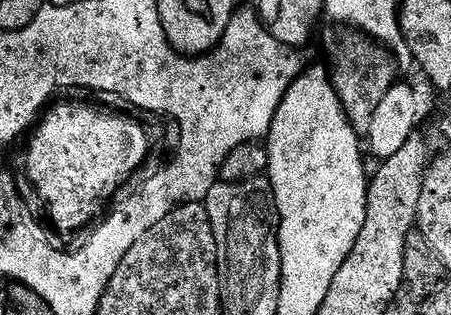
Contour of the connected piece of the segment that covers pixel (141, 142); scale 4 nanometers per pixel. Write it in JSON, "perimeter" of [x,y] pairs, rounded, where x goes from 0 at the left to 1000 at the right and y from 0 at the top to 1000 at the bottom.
{"perimeter":[[[135,327],[104,365],[71,419],[73,444],[55,492],[55,556],[82,603],[111,702],[135,733],[171,733],[186,708],[204,711],[226,679],[224,654],[310,537],[313,514],[330,492],[330,441],[299,381],[239,365],[206,340],[177,340],[171,327]]]}

